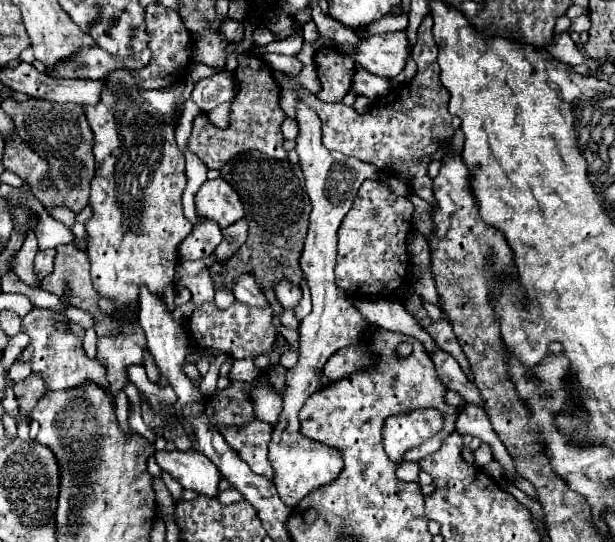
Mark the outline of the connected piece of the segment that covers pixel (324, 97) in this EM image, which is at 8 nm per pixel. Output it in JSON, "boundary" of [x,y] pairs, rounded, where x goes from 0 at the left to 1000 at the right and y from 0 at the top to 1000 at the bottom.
{"boundary":[[[533,85],[514,96],[511,118],[522,155],[517,181],[524,188],[554,188],[571,164],[576,140],[572,111],[546,85]]]}

